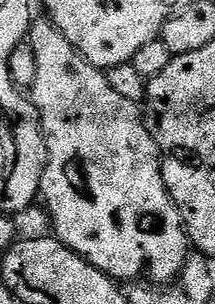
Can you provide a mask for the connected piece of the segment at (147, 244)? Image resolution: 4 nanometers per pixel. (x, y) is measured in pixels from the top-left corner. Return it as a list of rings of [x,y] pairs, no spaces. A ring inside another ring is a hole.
[[[40,18],[40,20],[36,19],[32,23],[29,43],[37,58],[37,78],[34,86],[29,90],[29,96],[35,105],[35,111],[39,114],[39,122],[47,141],[47,169],[43,172],[41,200],[42,203],[47,203],[47,210],[51,214],[51,224],[55,227],[53,229],[54,235],[62,244],[72,248],[78,256],[84,256],[93,267],[101,270],[116,282],[135,280],[138,276],[147,275],[151,279],[148,281],[154,282],[156,285],[170,285],[182,272],[184,264],[189,259],[189,251],[187,252],[189,237],[187,227],[183,225],[183,216],[179,212],[179,207],[173,202],[173,198],[165,186],[161,153],[155,145],[155,138],[151,135],[150,128],[147,127],[147,121],[140,105],[121,98],[121,94],[117,94],[117,90],[113,90],[113,86],[109,86],[106,71],[102,68],[94,68],[72,46],[69,38],[65,38],[65,34],[61,34],[61,30],[57,30],[57,26],[51,23],[50,20]]]

